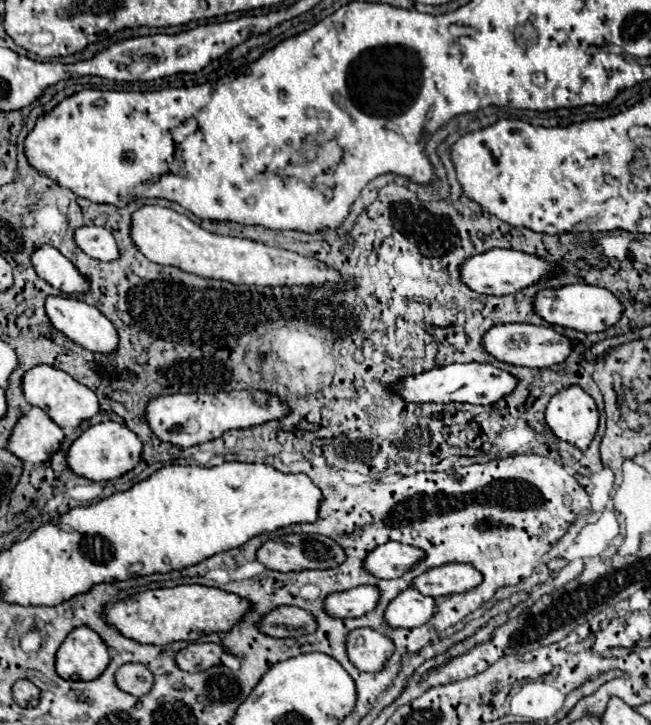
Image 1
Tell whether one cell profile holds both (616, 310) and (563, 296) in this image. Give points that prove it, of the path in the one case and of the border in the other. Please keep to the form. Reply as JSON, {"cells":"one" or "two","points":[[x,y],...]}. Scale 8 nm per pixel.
{"cells":"one","points":[[590,302]]}

